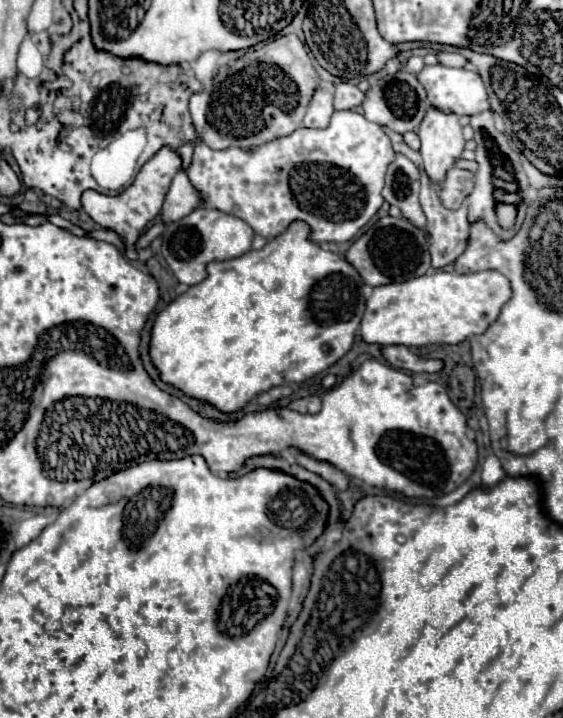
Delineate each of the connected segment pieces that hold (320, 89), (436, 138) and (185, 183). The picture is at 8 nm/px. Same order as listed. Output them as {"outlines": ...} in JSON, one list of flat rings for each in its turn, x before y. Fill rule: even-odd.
{"outlines":[[[318,85,304,115,304,127,314,127,314,129,326,127,326,121,330,121,330,113,334,113,332,93,328,91,326,85]],[[430,105,418,127,418,137,422,141,420,155,424,159,426,175,430,175,436,185,440,185,446,169,454,167,464,149,458,115,444,113,442,109]],[[178,173,168,189,164,207,162,207,162,223,174,223,182,217,186,217,186,213,190,213,192,209,196,209,200,205,200,197,198,193,194,193,194,187,190,185,186,173]]]}

